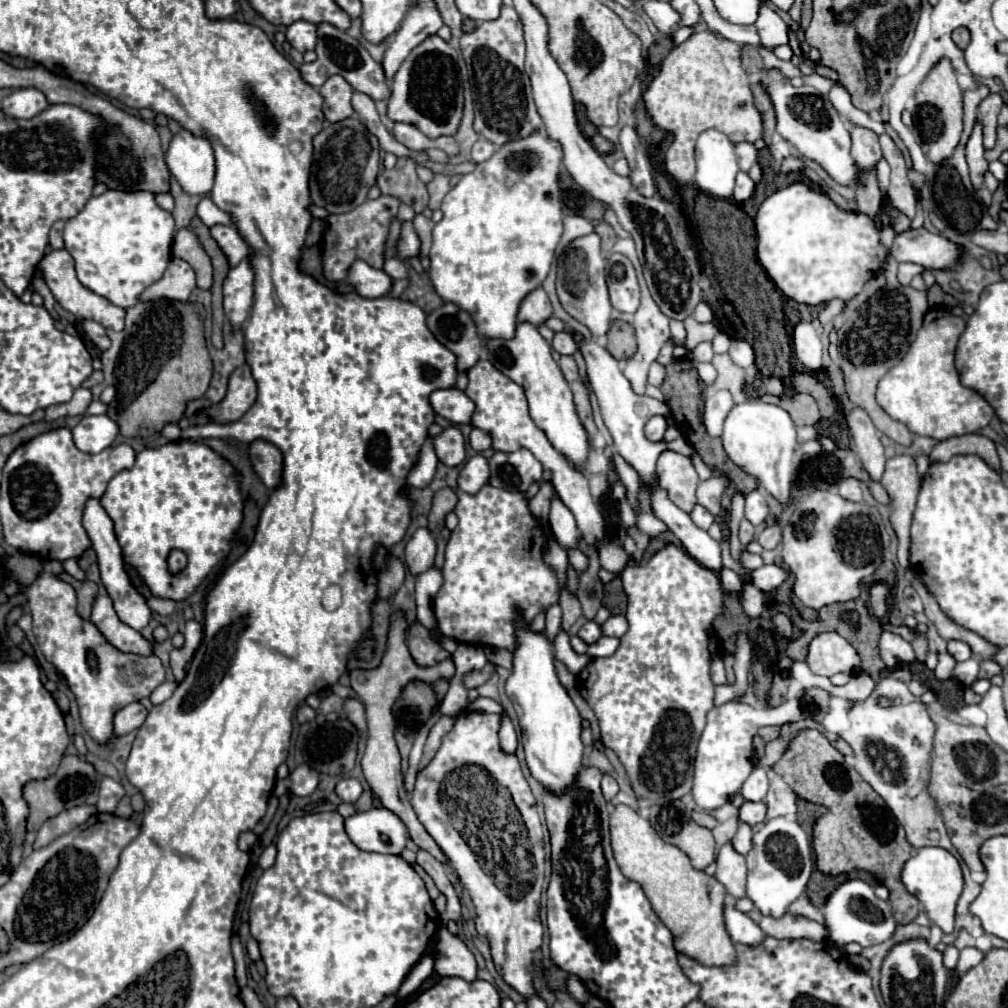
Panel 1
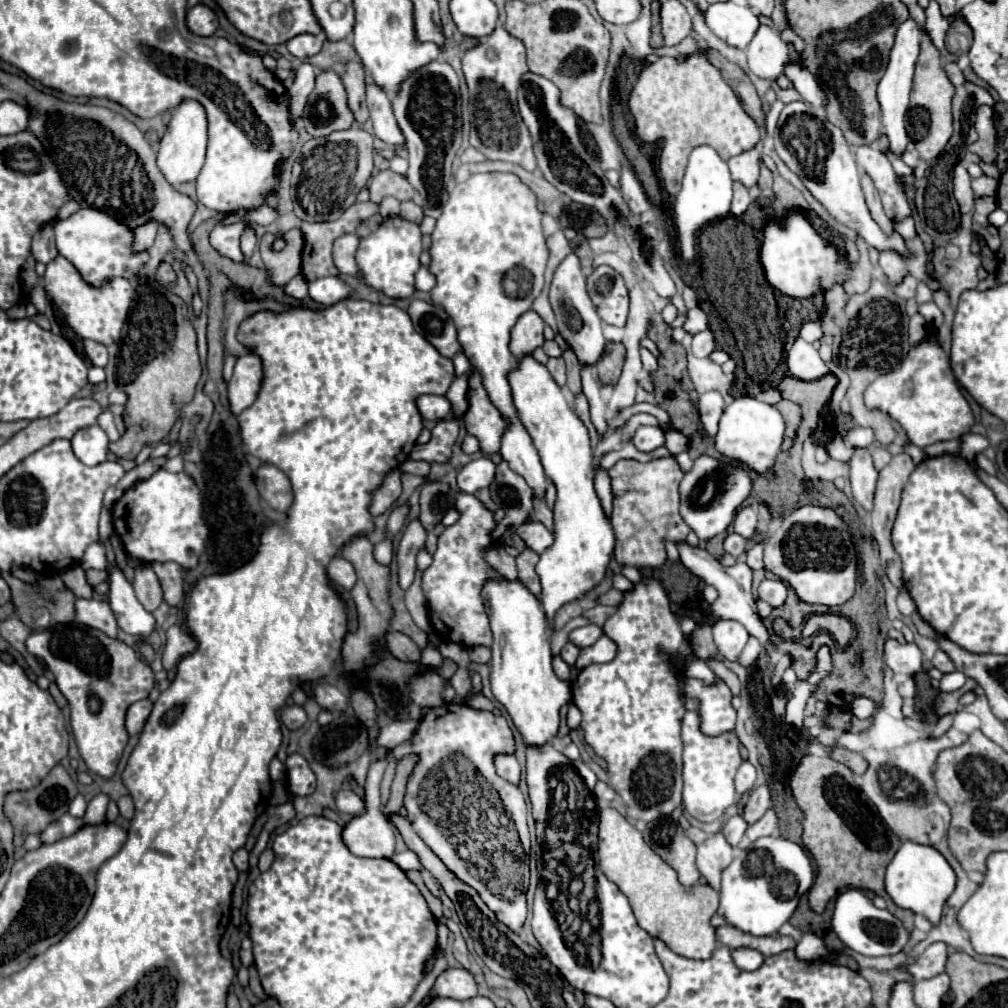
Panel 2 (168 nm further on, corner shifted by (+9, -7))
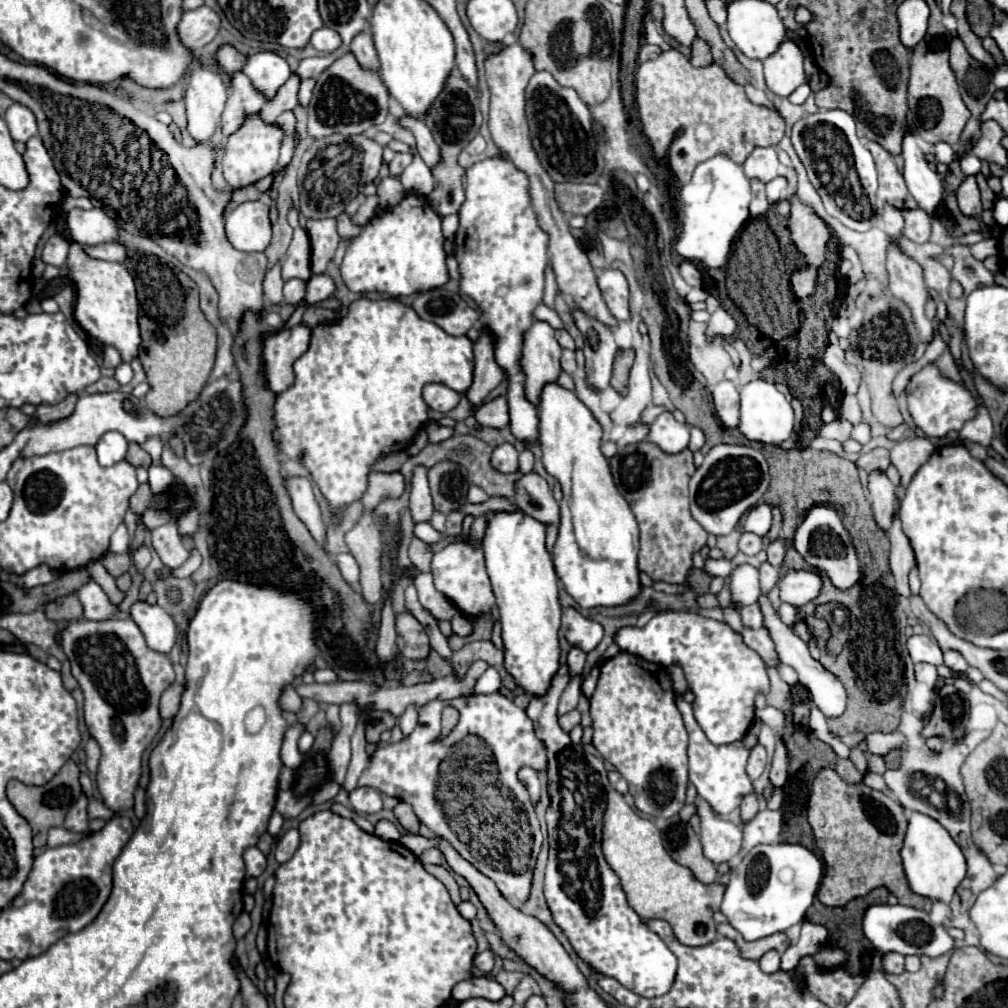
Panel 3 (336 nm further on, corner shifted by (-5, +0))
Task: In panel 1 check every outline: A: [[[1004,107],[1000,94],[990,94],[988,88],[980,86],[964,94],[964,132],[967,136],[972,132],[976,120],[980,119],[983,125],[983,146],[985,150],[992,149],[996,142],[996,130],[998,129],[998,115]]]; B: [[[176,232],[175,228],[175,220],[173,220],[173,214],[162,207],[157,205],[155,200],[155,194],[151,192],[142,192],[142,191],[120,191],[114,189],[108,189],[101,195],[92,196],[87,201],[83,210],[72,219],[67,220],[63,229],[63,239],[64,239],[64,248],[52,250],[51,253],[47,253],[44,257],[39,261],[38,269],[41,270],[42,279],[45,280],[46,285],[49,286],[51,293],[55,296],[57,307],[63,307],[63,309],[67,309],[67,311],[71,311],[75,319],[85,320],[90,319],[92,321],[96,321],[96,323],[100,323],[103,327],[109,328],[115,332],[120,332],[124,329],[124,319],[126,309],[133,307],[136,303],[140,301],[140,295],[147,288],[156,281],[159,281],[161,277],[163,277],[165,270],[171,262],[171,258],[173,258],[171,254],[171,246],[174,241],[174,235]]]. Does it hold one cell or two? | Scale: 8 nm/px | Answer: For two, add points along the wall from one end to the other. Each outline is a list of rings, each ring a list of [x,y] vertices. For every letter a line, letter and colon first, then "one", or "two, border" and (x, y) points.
A: two, border (990, 94), (985, 96), (977, 106), (979, 118)
B: two, border (64, 247), (73, 261), (76, 278), (86, 288), (104, 296), (116, 306), (125, 309)

